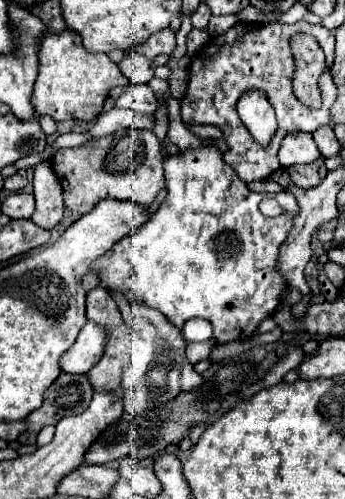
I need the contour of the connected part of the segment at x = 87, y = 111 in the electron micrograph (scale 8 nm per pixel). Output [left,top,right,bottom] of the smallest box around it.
[31,30,129,122]

